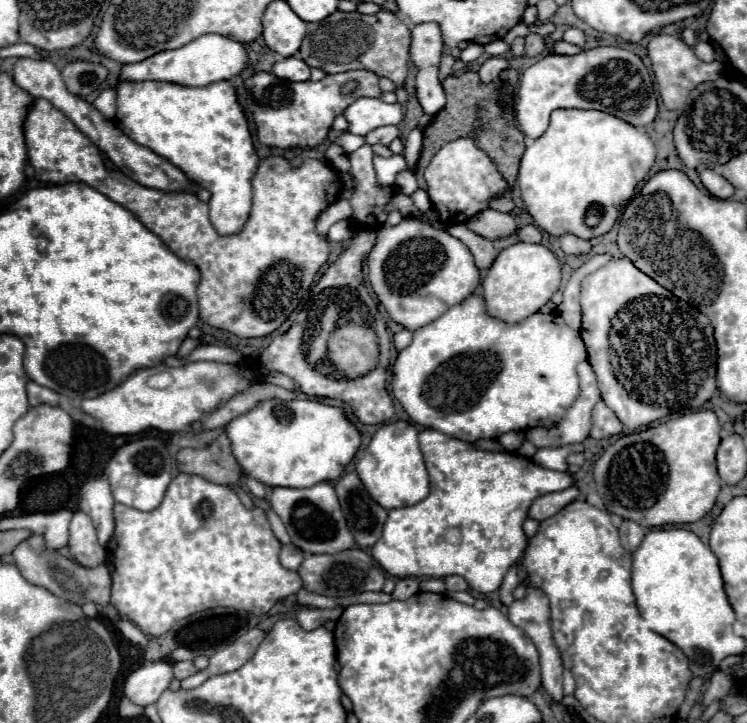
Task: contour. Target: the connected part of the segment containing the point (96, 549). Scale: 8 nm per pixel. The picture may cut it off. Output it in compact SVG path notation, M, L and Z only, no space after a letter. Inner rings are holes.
M76 512L70 522L68 548L72 558L88 568L94 568L106 558L106 550L96 540L96 530L92 528L92 520L88 520L84 512Z

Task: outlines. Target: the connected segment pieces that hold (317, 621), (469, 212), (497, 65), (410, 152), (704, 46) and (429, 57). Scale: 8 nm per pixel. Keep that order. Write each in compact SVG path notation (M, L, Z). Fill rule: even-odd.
M336 606L332 610L310 610L310 608L304 608L298 612L296 616L296 622L304 628L304 630L316 630L320 628L326 620L338 620L342 614L342 608Z
M470 136L444 144L428 164L424 178L428 182L430 202L434 204L432 208L446 226L466 222L468 218L488 208L488 200L492 196L504 192L504 178L500 172L496 172L492 160L488 160L488 156L476 148L474 138Z
M490 56L486 62L480 64L480 70L478 70L480 80L484 80L484 82L494 80L494 78L496 78L496 76L506 68L506 66L508 66L508 60L498 58L498 56Z
M414 128L410 134L408 134L408 140L404 144L404 156L408 160L408 166L410 170L414 170L416 166L416 160L420 156L420 150L422 150L422 130L420 128Z
M698 42L698 44L694 46L694 52L696 52L696 56L698 56L700 60L704 60L704 62L712 62L712 60L716 58L714 48L710 46L710 42Z
M418 24L412 30L410 56L412 56L412 64L418 68L418 72L416 72L416 98L418 98L418 104L422 106L422 112L428 114L428 116L436 116L446 106L446 92L444 92L442 82L438 78L442 46L444 44L442 44L442 36L440 36L438 24Z

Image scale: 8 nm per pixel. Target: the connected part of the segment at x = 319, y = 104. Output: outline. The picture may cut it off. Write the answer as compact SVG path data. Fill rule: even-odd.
M354 70L344 74L326 74L318 82L290 82L282 80L270 72L256 72L248 80L244 80L246 90L252 94L252 114L256 124L256 138L260 144L270 148L316 148L322 144L332 128L332 122L338 114L342 114L354 100L360 96L382 94L378 86L378 76L368 70ZM346 80L356 80L358 88L342 96L340 86Z

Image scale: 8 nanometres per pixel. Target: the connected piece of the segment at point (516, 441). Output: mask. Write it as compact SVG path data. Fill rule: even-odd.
M506 432L498 440L504 444L504 448L508 448L510 452L516 452L522 446L522 442L524 442L524 434L522 432Z

